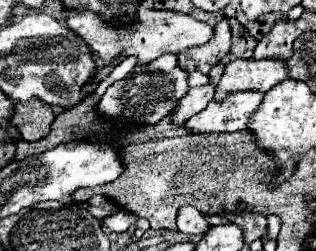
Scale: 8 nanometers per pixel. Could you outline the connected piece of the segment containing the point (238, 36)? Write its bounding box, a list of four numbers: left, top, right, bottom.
[221,17,257,65]

